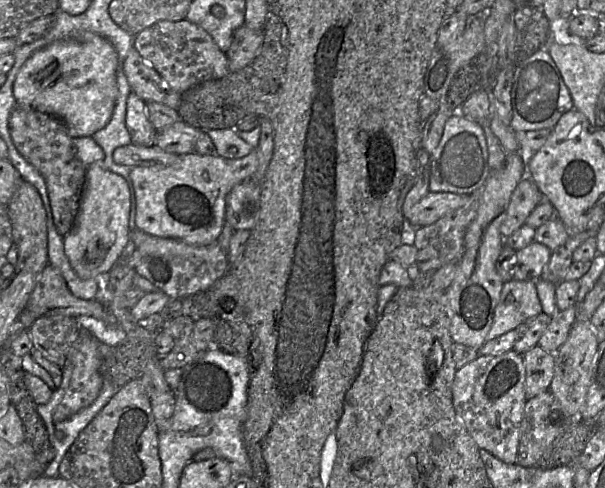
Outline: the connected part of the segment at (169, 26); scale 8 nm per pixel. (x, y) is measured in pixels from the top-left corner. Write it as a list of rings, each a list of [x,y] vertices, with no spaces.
[[[183,19],[159,21],[134,35],[134,48],[162,77],[165,85],[182,95],[195,85],[227,76],[228,60],[212,37],[200,26]]]

